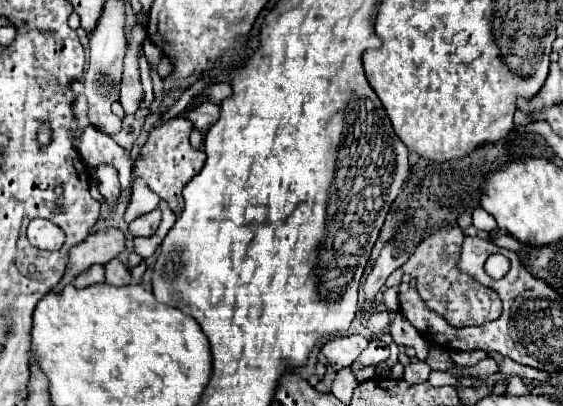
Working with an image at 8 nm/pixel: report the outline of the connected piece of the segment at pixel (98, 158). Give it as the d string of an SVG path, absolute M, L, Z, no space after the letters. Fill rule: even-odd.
M90 125L82 133L82 145L80 145L80 157L86 165L100 165L100 163L112 163L118 169L122 193L130 193L132 185L132 159L110 135L100 133L98 129L92 129Z

